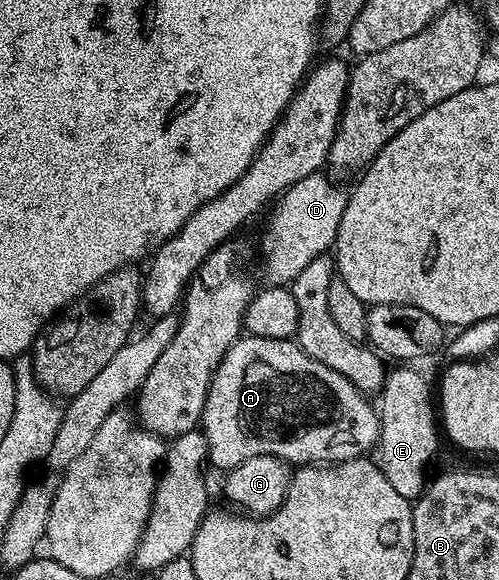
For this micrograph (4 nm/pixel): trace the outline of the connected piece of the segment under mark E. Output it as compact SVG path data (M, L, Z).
M394 366L387 371L386 381L382 384L382 391L376 400L376 408L378 413L378 419L380 421L378 425L378 443L376 445L376 453L378 452L378 456L376 455L376 463L378 469L382 471L384 474L384 478L388 478L388 482L392 487L396 490L396 494L400 494L403 496L405 500L415 501L419 496L422 495L422 491L425 490L426 485L428 483L428 475L426 476L426 467L430 464L430 459L434 456L434 451L438 448L438 432L440 436L440 428L436 423L436 404L430 401L430 384L425 380L424 377L421 376L420 373L417 372L417 367L414 366Z

